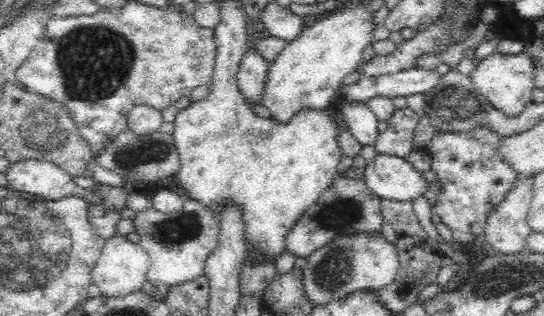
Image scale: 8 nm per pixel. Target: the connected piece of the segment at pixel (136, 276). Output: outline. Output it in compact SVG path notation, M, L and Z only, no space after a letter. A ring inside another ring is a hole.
M114 235L104 242L101 254L90 270L93 284L100 288L102 295L118 298L134 291L143 290L151 260L149 254L138 243L132 243L123 236Z

